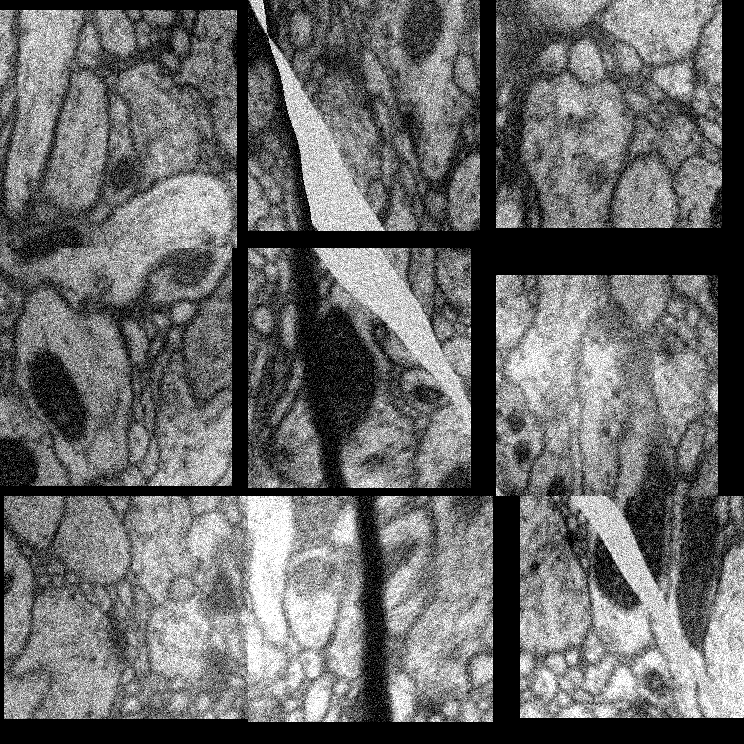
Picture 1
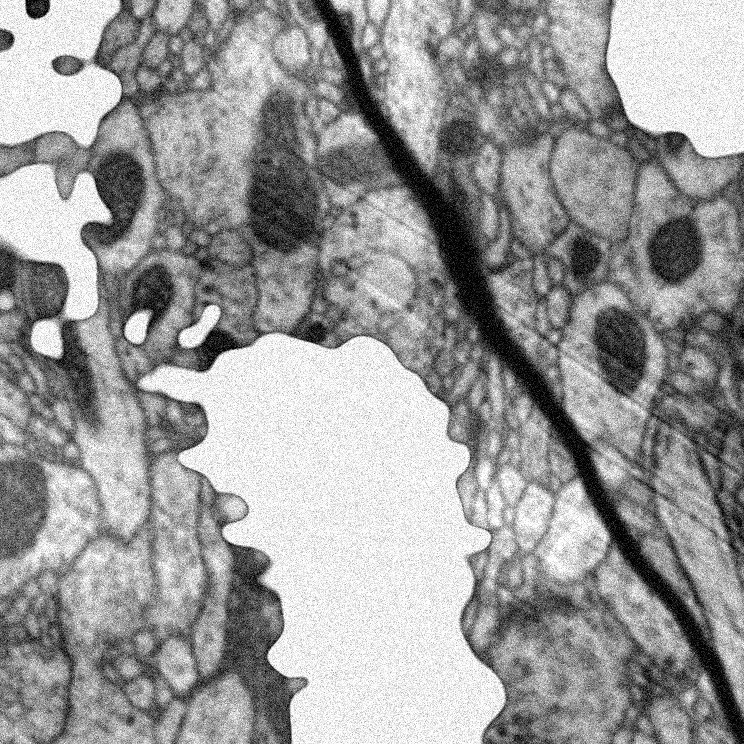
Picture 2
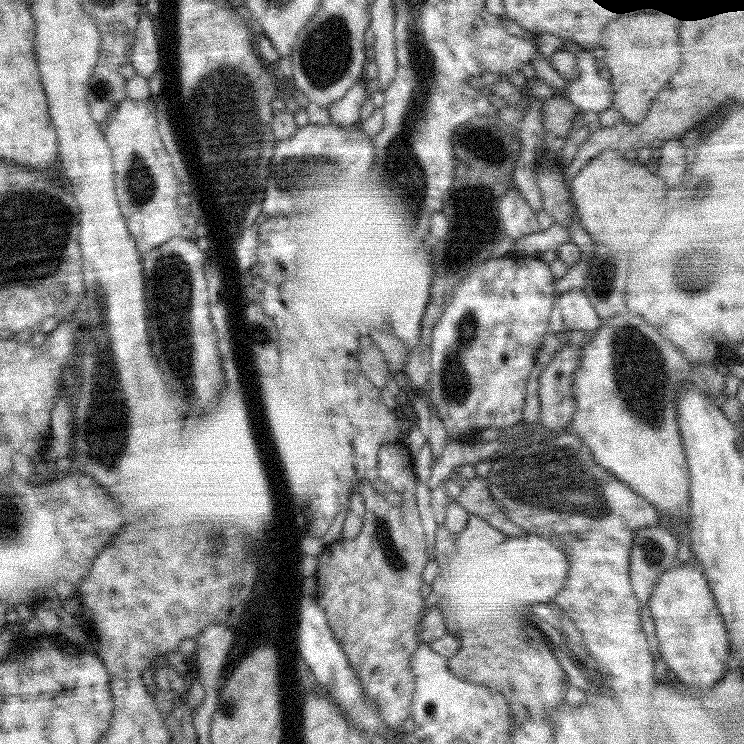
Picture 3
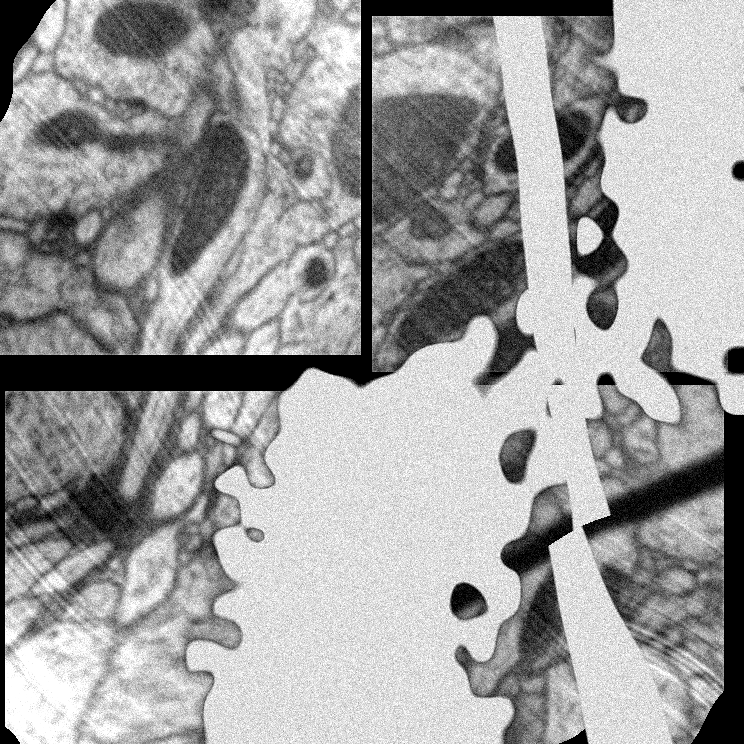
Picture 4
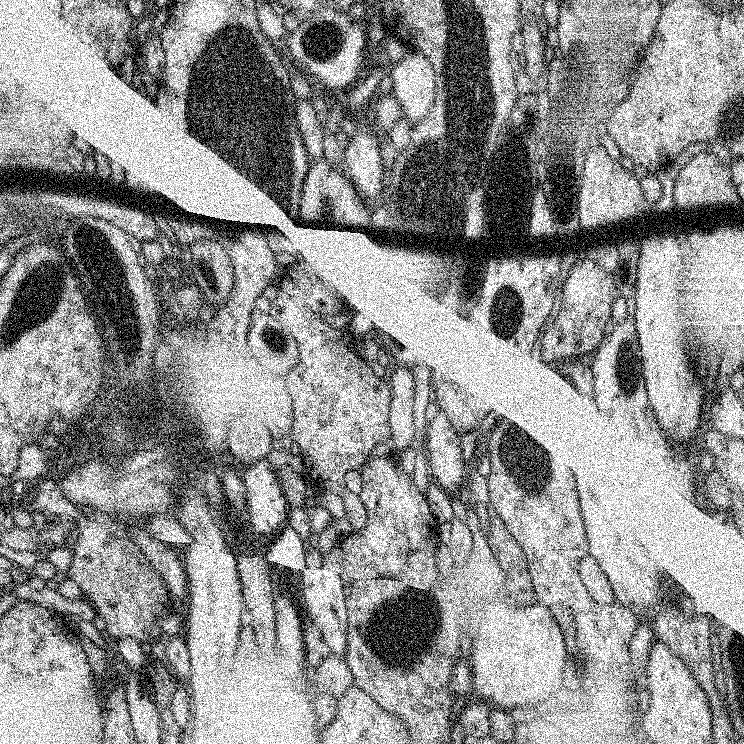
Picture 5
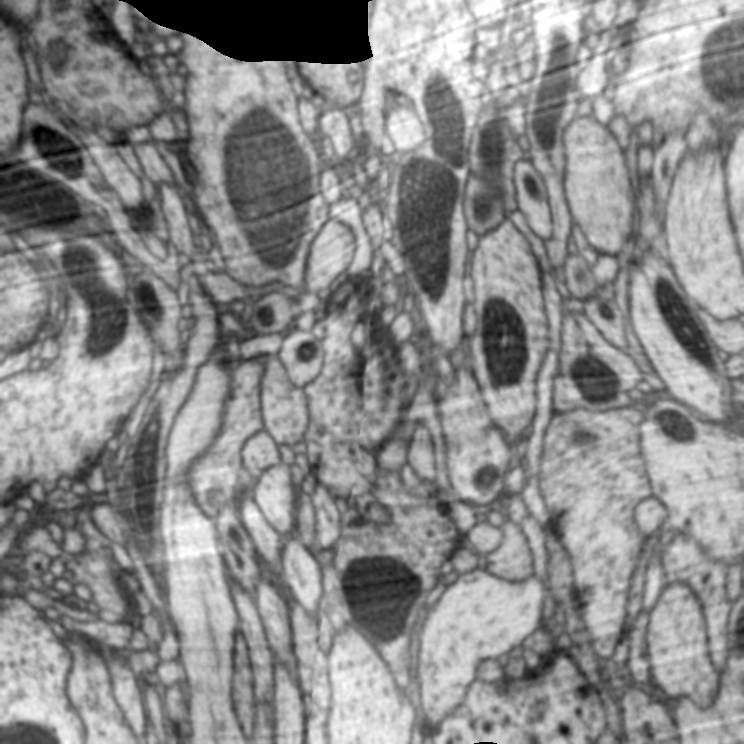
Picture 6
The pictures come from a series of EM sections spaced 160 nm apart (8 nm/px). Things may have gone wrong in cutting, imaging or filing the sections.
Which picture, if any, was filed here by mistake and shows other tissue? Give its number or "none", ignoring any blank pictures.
none

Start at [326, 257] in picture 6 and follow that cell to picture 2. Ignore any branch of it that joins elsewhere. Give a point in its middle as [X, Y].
[356, 154]

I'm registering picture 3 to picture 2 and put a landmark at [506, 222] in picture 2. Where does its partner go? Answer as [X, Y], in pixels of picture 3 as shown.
[517, 212]

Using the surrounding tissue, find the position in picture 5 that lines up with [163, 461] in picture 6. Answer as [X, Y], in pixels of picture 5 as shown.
[135, 454]

